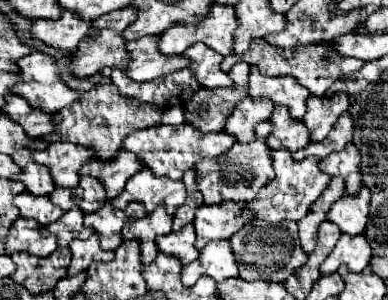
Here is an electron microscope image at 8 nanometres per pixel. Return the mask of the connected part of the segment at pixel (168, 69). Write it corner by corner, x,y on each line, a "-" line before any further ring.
158,35
128,41
126,47
132,55
132,61
128,65
128,77
134,81
152,81
190,65
190,59
184,55
166,57
164,53
158,53

